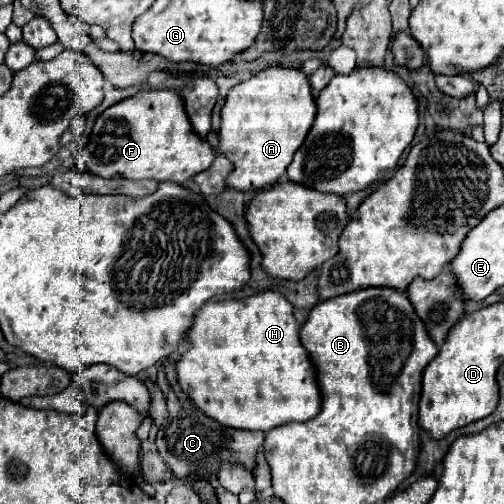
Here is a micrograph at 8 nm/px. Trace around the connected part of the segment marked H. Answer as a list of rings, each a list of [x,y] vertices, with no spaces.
[[[264,291],[264,293],[258,293],[258,295],[246,297],[246,299],[208,301],[204,307],[200,307],[196,311],[194,325],[188,333],[188,343],[190,343],[190,349],[186,349],[176,363],[176,377],[178,377],[178,383],[180,383],[182,391],[210,419],[214,419],[218,423],[224,423],[226,427],[236,427],[236,429],[246,429],[246,431],[268,431],[272,427],[280,427],[280,425],[286,425],[286,423],[292,423],[292,421],[308,421],[308,419],[316,417],[316,413],[320,411],[320,391],[318,391],[320,387],[316,385],[316,373],[314,373],[312,361],[308,357],[308,351],[300,343],[300,323],[294,317],[294,307],[278,291]]]

